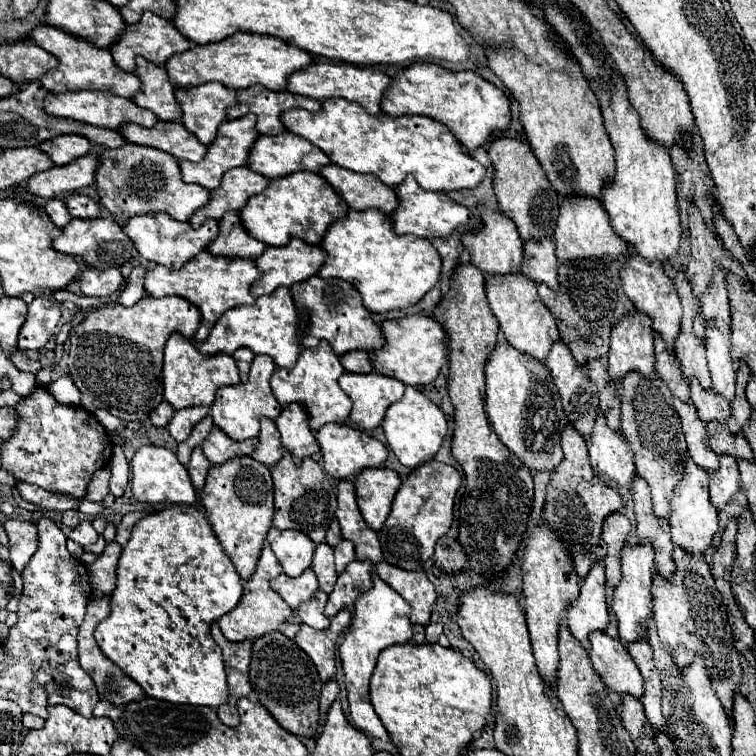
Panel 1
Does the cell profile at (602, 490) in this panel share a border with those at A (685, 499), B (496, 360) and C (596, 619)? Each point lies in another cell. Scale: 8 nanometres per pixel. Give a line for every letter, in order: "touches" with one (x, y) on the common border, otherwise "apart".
A: apart
B: touches (560, 447)
C: touches (590, 568)

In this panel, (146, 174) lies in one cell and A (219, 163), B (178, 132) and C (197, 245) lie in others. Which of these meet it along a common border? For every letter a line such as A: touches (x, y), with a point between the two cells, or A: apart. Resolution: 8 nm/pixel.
A: touches (188, 182)
B: touches (154, 148)
C: touches (153, 213)

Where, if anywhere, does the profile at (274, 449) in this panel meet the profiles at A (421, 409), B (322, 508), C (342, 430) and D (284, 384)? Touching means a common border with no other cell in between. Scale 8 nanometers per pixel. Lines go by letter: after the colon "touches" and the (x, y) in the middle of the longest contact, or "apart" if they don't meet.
A: apart
B: touches (278, 460)
C: apart
D: apart

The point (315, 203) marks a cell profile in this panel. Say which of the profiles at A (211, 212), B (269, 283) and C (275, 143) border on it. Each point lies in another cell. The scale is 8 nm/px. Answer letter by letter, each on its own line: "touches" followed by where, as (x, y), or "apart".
A: touches (254, 195)
B: touches (291, 239)
C: touches (293, 172)

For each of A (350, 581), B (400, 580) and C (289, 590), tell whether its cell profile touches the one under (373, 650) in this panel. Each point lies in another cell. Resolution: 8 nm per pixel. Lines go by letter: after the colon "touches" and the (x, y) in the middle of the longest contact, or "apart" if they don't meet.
A: touches (367, 589)
B: touches (395, 592)
C: apart

